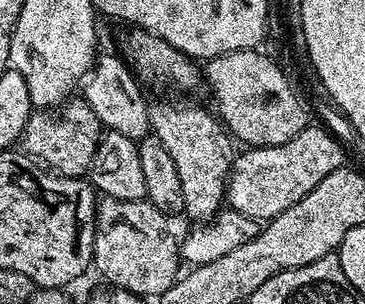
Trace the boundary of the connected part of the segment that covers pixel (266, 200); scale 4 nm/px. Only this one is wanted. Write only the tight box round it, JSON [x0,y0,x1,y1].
[226,123,344,223]

